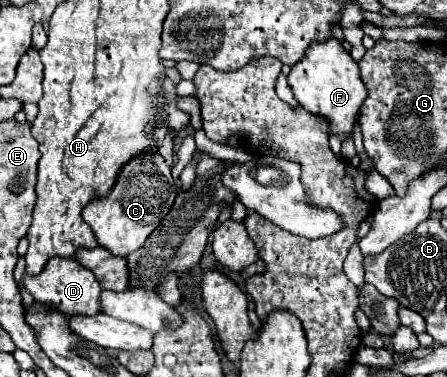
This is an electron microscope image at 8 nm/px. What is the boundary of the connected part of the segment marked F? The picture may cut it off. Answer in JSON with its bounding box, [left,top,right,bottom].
[288,38,368,140]

